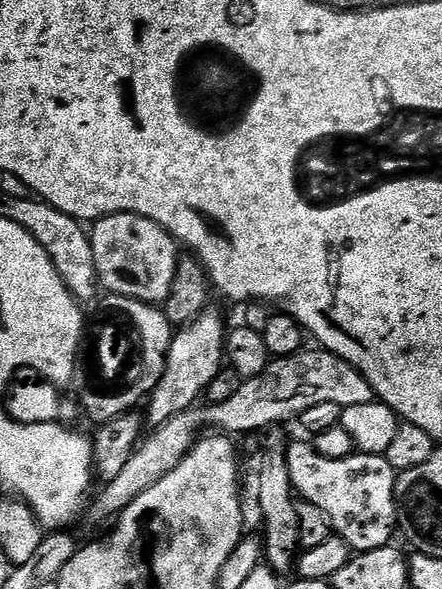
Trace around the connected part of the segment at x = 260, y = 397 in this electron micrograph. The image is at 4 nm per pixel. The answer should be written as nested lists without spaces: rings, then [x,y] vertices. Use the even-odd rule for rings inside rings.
[[[310,347],[303,348],[301,353],[297,353],[296,355],[288,355],[287,357],[275,357],[271,360],[269,367],[265,369],[260,375],[256,375],[255,377],[247,377],[243,380],[242,386],[239,391],[237,391],[230,399],[224,400],[224,402],[220,402],[218,404],[207,404],[205,406],[206,409],[198,409],[195,408],[193,411],[187,411],[185,413],[178,413],[172,419],[168,419],[164,422],[164,424],[157,426],[153,430],[154,434],[151,435],[150,438],[147,436],[145,440],[139,444],[138,448],[134,450],[134,454],[132,455],[132,459],[128,459],[128,463],[124,466],[124,471],[120,471],[120,475],[116,475],[116,479],[112,479],[111,481],[105,482],[102,494],[99,495],[98,498],[94,501],[94,517],[98,521],[106,521],[111,517],[111,519],[117,518],[122,514],[126,508],[132,504],[133,501],[138,500],[139,495],[142,492],[148,491],[150,487],[152,487],[158,480],[164,479],[166,475],[173,468],[177,467],[178,464],[186,457],[186,453],[189,452],[191,448],[195,445],[195,442],[198,441],[200,437],[200,431],[198,431],[198,425],[214,425],[218,424],[217,427],[223,434],[227,435],[235,435],[234,433],[254,433],[257,434],[259,431],[266,429],[270,425],[282,425],[283,423],[287,423],[286,421],[290,421],[293,419],[301,418],[301,415],[304,411],[308,411],[308,407],[316,407],[319,403],[336,403],[337,405],[341,405],[343,409],[347,409],[348,407],[356,407],[357,405],[363,405],[364,403],[368,403],[369,401],[375,400],[374,392],[372,391],[372,387],[368,383],[368,379],[364,379],[364,375],[360,375],[360,371],[356,371],[356,367],[352,367],[348,363],[344,363],[344,359],[340,359],[336,355],[332,355],[327,351],[327,349],[321,347],[313,347],[314,349],[310,349]]]

